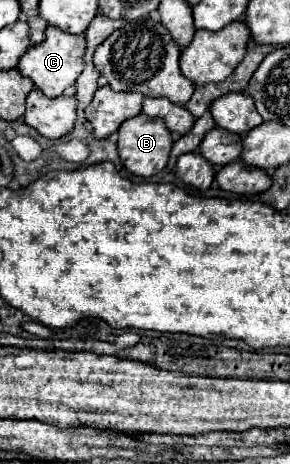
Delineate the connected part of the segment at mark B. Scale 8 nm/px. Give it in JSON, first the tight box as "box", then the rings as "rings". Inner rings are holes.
{"box":[118,114,172,178],"rings":[[[138,114],[126,120],[118,130],[118,154],[122,164],[136,176],[150,178],[164,170],[168,162],[168,154],[172,148],[172,134],[160,118],[150,118],[146,114]]]}

